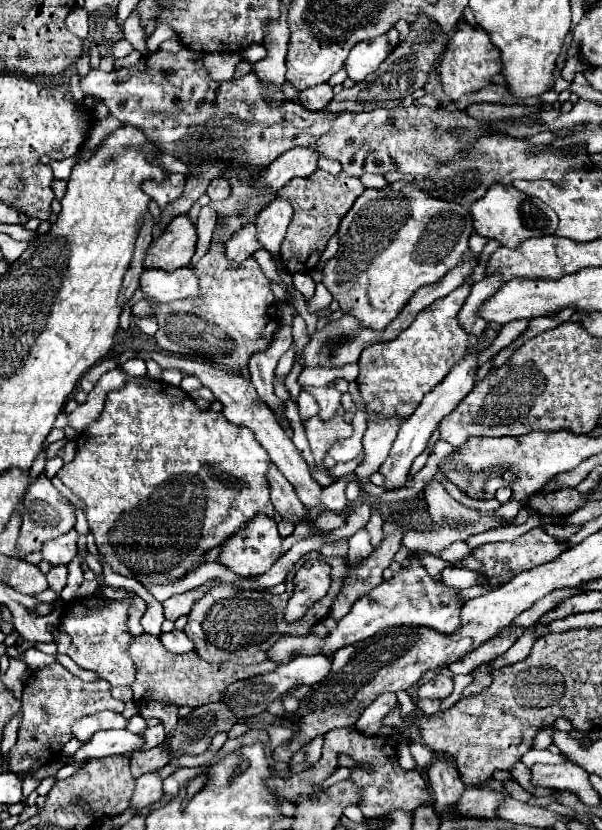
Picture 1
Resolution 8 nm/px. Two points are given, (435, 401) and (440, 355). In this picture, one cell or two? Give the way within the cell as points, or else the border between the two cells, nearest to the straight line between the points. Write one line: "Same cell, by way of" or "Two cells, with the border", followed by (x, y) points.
Two cells, with the border (411, 415), (420, 405), (424, 396), (427, 396), (428, 392), (437, 388), (438, 384), (441, 384), (442, 380), (449, 376), (450, 370), (468, 354)

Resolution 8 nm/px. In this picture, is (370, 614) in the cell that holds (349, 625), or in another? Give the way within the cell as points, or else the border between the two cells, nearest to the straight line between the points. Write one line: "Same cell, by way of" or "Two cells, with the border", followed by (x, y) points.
Same cell, by way of (360, 620)

